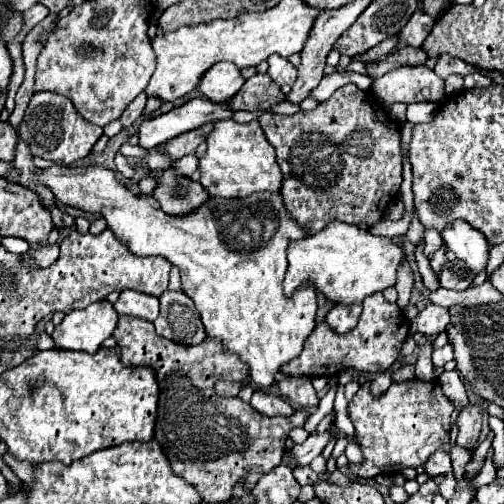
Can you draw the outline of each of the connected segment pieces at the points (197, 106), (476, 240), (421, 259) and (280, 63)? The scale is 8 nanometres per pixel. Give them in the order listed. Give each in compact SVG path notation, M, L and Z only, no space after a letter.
M196 97L158 117L144 117L138 129L138 145L144 149L154 149L168 139L178 137L180 133L198 129L202 123L228 119L230 115L232 109L228 109L224 103L212 103Z
M458 219L458 221L452 221L442 231L442 239L446 241L446 247L458 259L462 259L474 275L486 271L490 243L486 241L486 237L480 231L472 229L466 221Z
M420 243L415 250L415 258L418 265L418 271L421 275L424 286L430 291L436 291L439 288L439 281L434 271L432 270L429 259L423 252L424 243Z
M270 55L268 57L268 65L270 65L268 75L272 77L272 81L278 87L282 87L282 85L294 85L298 71L296 71L296 67L288 59L278 57L278 55Z

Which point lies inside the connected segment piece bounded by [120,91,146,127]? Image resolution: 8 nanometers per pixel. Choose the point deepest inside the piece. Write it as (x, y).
(134, 110)

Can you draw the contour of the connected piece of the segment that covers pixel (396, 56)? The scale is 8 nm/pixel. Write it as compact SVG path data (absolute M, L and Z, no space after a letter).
M400 47L396 51L392 51L388 57L384 57L378 65L368 65L368 71L374 77L382 77L390 69L398 69L402 65L424 65L426 59L428 59L426 57L426 51L422 51L422 49L416 49L416 47Z

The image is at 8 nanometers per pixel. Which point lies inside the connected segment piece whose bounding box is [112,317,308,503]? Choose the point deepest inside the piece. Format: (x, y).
(212, 442)

